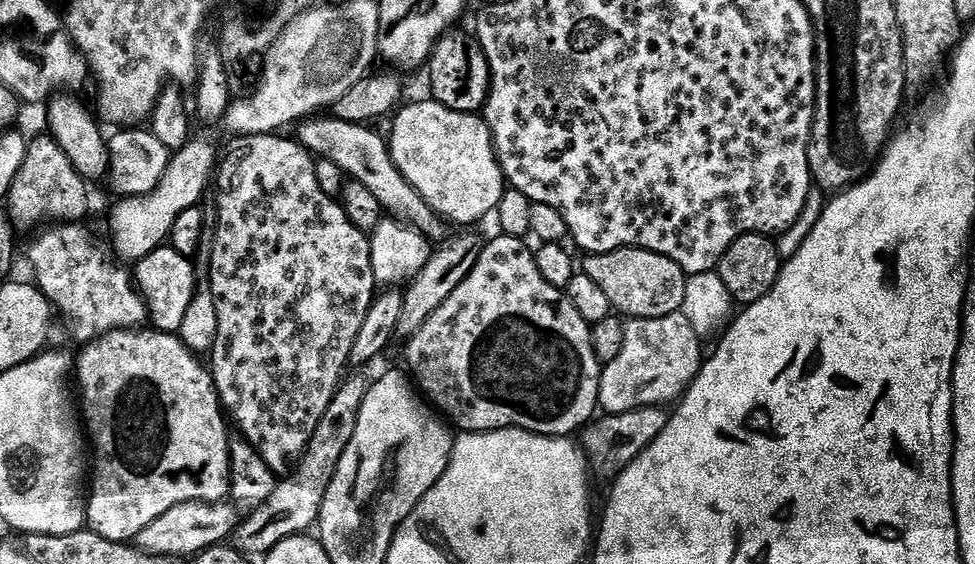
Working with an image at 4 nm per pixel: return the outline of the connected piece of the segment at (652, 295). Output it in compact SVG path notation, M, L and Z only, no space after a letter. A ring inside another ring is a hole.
M619 248L606 254L593 252L585 255L582 260L583 275L594 278L598 286L610 298L613 309L621 312L624 318L634 320L649 320L662 314L660 308L660 264L662 257L650 250L641 248Z

